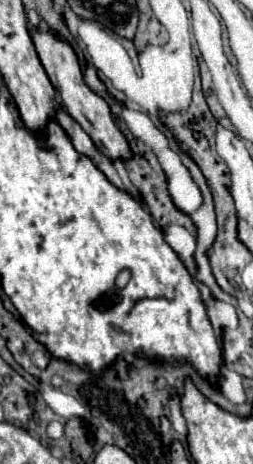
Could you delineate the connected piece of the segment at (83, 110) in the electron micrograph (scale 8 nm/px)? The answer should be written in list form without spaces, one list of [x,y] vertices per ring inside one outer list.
[[[34,29],[32,31],[32,41],[34,41],[34,47],[38,51],[38,57],[50,77],[50,83],[54,85],[54,89],[58,91],[58,97],[64,105],[64,109],[70,113],[70,117],[90,135],[90,139],[94,141],[94,145],[106,155],[110,157],[112,161],[114,159],[128,159],[130,157],[130,147],[128,147],[128,141],[126,137],[120,133],[120,129],[116,127],[114,119],[112,119],[112,113],[110,113],[110,107],[108,103],[98,97],[84,81],[82,77],[82,69],[80,69],[80,63],[78,63],[78,57],[72,49],[72,45],[64,39],[60,39],[58,35],[52,35],[52,31],[40,31],[40,29]]]

